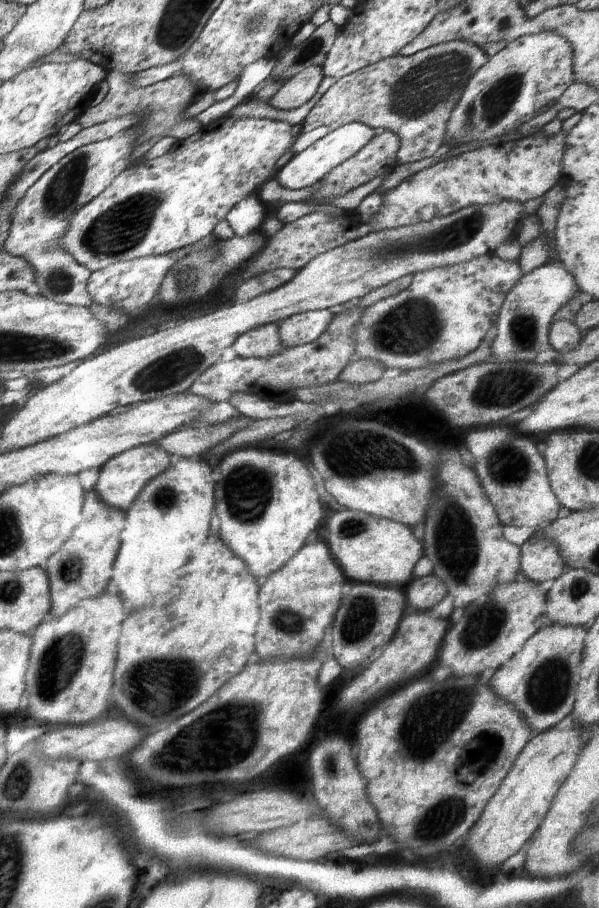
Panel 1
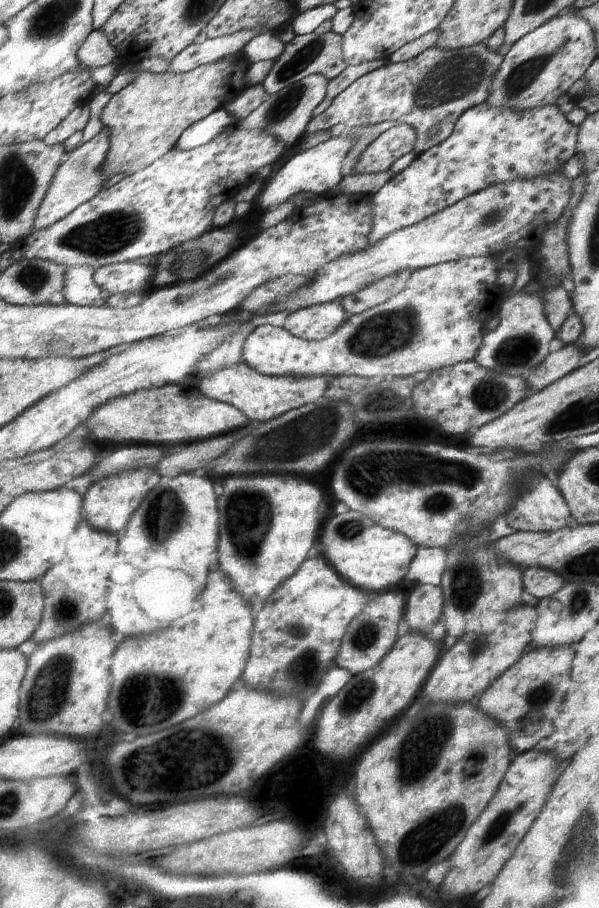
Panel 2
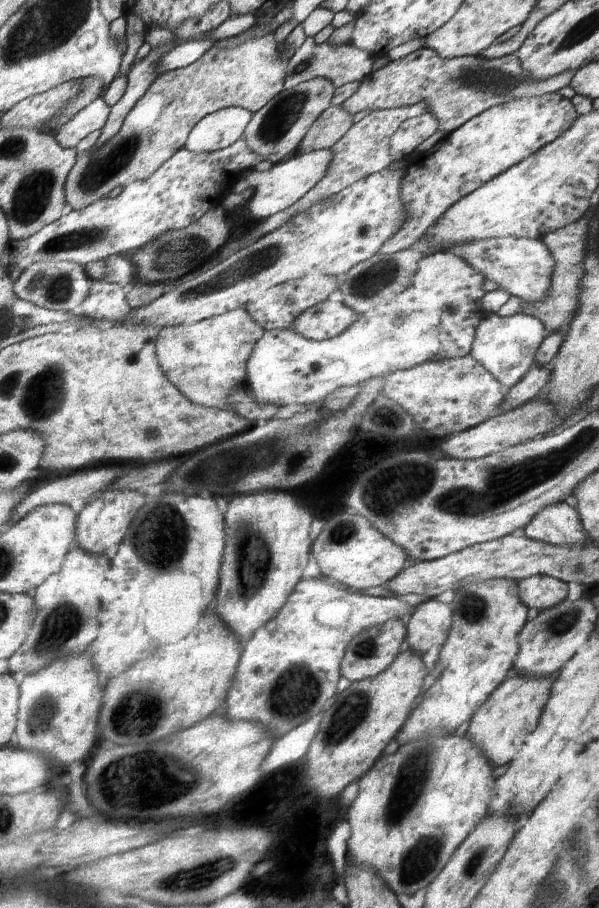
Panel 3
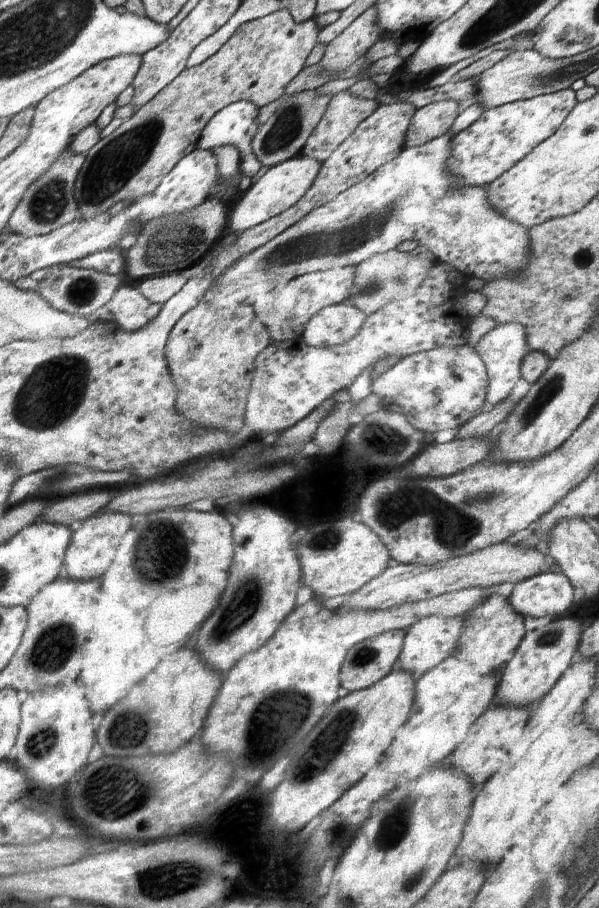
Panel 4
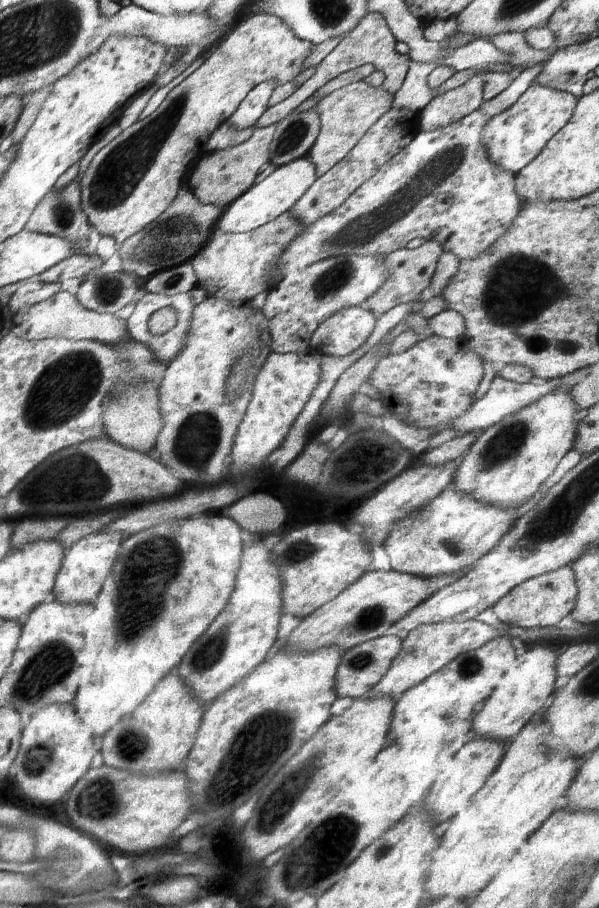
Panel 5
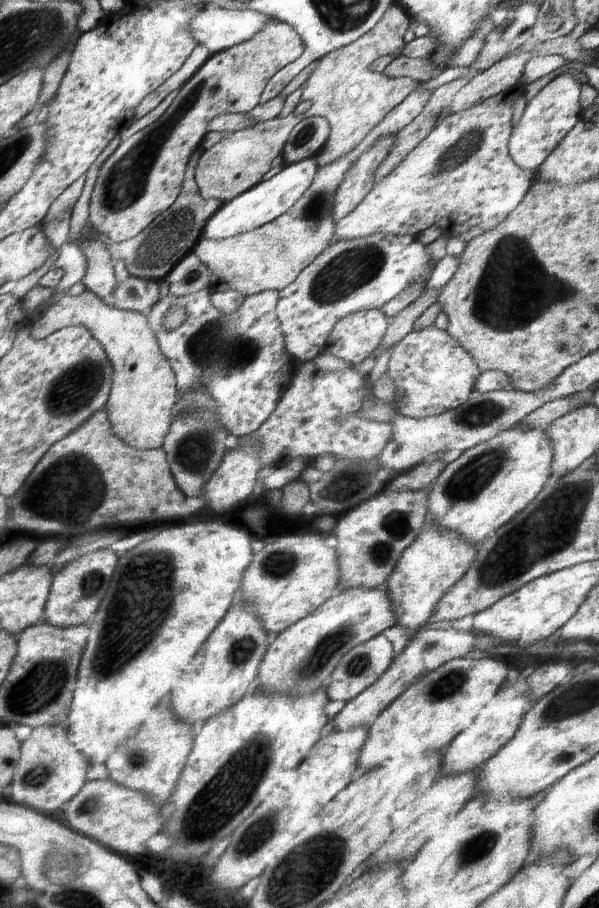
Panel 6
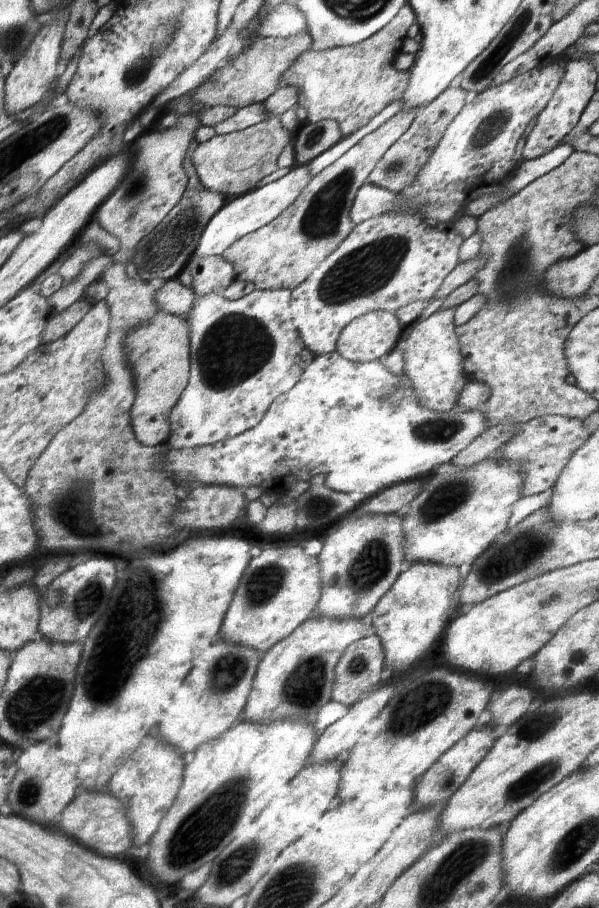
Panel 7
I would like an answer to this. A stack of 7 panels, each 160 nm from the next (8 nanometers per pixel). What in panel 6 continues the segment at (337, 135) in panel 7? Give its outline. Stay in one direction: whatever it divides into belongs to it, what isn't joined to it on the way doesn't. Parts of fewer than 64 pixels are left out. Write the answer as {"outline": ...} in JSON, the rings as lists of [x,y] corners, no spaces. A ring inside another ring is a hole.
{"outline":[[[306,117],[294,126],[282,150],[286,165],[316,157],[331,136],[331,125],[323,117]]]}

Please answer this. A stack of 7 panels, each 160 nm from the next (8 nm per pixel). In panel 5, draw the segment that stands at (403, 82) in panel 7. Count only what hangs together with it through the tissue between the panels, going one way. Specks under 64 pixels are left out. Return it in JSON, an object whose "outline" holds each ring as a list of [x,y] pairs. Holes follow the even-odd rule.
{"outline":[[[377,11],[368,13],[360,21],[359,26],[350,32],[348,36],[342,38],[340,44],[338,44],[324,60],[321,60],[318,66],[315,66],[314,74],[312,74],[300,88],[297,88],[286,100],[280,102],[280,104],[269,106],[266,109],[266,112],[257,120],[255,127],[260,128],[270,126],[270,124],[276,124],[282,116],[286,116],[286,114],[290,115],[298,104],[302,104],[302,100],[310,98],[310,96],[315,94],[317,90],[320,90],[326,82],[336,78],[336,76],[343,72],[348,72],[348,70],[352,70],[352,68],[362,66],[362,64],[370,62],[376,66],[376,68],[386,70],[386,72],[388,72],[388,70],[398,70],[398,72],[402,70],[402,72],[406,72],[408,64],[410,66],[411,58],[408,58],[408,56],[400,56],[402,54],[396,52],[396,42],[398,42],[398,40],[396,40],[392,28],[388,28],[387,18]],[[364,81],[354,82],[321,98],[314,110],[322,118],[322,127],[308,155],[318,169],[318,176],[330,171],[336,163],[346,158],[355,144],[379,122],[380,116],[384,116],[394,106],[394,102],[395,94],[385,90],[382,85],[376,87]]]}

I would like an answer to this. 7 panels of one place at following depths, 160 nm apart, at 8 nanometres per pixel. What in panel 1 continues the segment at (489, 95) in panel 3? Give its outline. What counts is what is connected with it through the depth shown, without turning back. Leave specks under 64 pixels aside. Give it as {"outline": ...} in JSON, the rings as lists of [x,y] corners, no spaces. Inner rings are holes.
{"outline":[[[460,40],[432,45],[407,57],[398,54],[379,60],[330,85],[308,111],[299,129],[308,132],[318,126],[338,128],[359,122],[377,131],[386,129],[396,134],[399,140],[396,151],[398,166],[436,156],[442,151],[447,122],[463,88],[488,59],[479,46]]]}

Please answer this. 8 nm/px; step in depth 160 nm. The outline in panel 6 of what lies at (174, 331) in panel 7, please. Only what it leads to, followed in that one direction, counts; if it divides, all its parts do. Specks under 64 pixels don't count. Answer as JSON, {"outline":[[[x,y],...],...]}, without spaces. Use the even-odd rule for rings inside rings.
{"outline":[[[88,289],[80,296],[70,294],[58,299],[38,322],[32,321],[30,325],[35,340],[42,341],[64,328],[78,324],[90,328],[111,357],[115,384],[107,405],[110,406],[110,418],[116,434],[140,450],[163,448],[174,420],[179,388],[172,364],[160,346],[156,328],[152,328],[148,313],[113,307]]]}

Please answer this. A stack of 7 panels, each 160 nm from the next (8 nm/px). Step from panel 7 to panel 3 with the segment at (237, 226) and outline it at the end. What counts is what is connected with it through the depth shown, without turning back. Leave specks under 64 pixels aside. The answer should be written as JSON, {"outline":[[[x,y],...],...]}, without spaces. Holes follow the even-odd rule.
{"outline":[[[330,148],[308,153],[297,152],[297,154],[283,160],[282,163],[265,165],[261,170],[253,169],[246,178],[247,184],[245,186],[249,195],[247,208],[250,217],[258,221],[261,221],[262,218],[268,219],[302,199],[316,183],[327,176],[332,162],[333,152]]]}

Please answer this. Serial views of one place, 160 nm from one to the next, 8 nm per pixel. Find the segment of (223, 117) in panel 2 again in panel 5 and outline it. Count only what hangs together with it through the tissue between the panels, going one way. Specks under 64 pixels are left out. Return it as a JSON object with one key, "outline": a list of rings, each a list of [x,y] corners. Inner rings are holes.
{"outline":[[[264,80],[258,87],[254,88],[246,99],[236,108],[236,112],[228,118],[227,122],[232,123],[234,128],[250,128],[255,126],[257,120],[266,112],[269,107],[270,96],[276,88],[276,80]]]}

